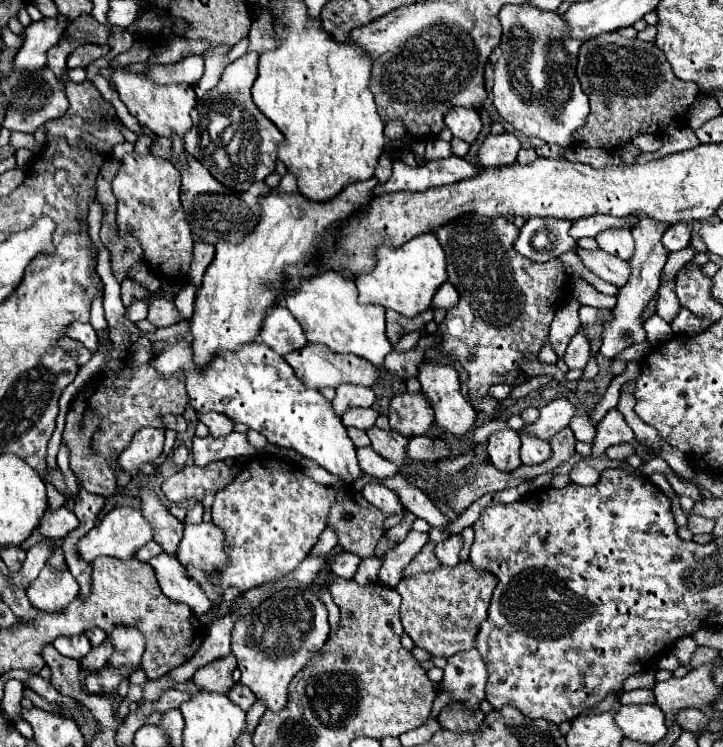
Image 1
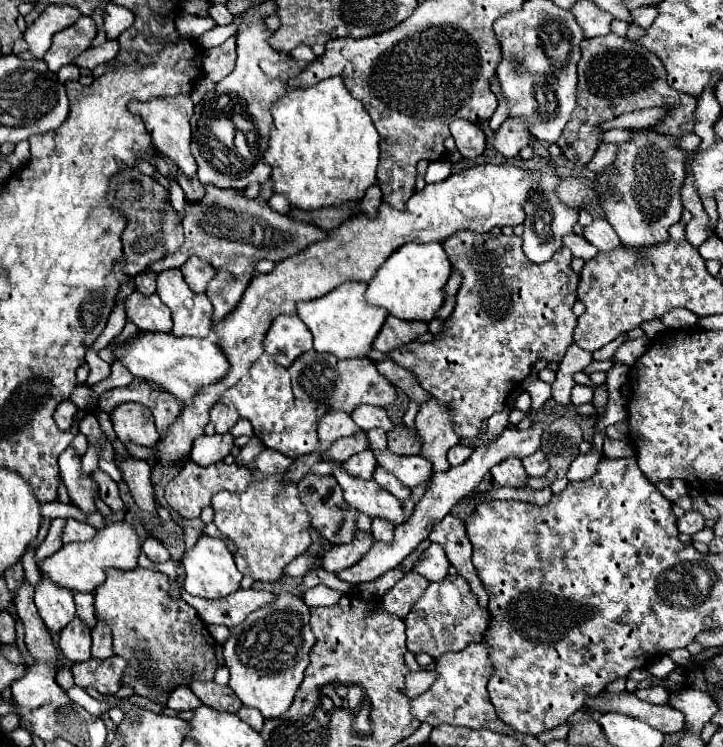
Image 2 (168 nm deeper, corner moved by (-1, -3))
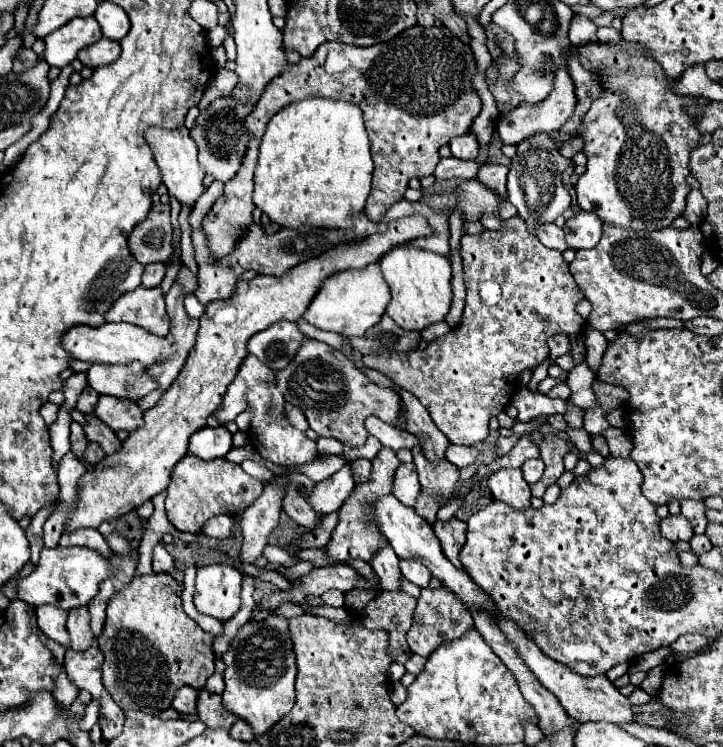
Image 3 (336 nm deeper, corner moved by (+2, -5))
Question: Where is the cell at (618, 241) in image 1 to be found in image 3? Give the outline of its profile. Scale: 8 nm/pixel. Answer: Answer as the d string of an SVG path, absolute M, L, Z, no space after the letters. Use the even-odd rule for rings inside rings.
M577 212L573 218L569 218L563 226L565 240L571 248L593 248L597 246L601 238L601 220L593 212Z

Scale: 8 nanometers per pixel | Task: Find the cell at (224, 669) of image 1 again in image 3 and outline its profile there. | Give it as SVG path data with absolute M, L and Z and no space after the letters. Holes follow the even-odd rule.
M205 688L199 690L199 700L197 700L197 716L203 724L209 728L225 728L229 730L233 722L237 720L231 712L227 712L221 704L221 696L207 692Z

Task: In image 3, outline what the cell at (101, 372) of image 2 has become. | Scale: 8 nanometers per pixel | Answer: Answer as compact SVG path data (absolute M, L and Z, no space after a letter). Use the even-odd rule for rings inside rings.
M129 362L125 366L93 364L87 370L87 382L99 394L125 398L135 404L143 400L143 396L159 388L159 384L151 380L147 370L139 362Z

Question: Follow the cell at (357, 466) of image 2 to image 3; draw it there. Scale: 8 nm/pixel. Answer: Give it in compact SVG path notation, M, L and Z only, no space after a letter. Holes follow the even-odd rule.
M347 464L337 474L333 474L329 480L315 484L313 494L309 494L309 504L321 516L337 512L341 508L341 504L345 502L345 498L349 496L349 492L353 490L353 486L355 486L355 482L351 476L351 468Z

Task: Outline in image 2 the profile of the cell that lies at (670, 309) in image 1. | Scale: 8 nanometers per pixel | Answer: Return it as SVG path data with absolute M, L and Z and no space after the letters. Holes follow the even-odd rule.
M672 308L672 312L666 312L662 318L662 324L666 328L690 328L696 324L698 316L690 310L682 310L682 308Z

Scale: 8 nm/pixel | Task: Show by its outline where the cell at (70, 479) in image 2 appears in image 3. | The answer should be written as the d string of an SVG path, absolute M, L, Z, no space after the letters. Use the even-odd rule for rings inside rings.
M71 422L71 450L77 454L77 458L83 456L85 448L87 448L87 438L83 434L83 426L79 422ZM83 450L83 452L81 452Z

